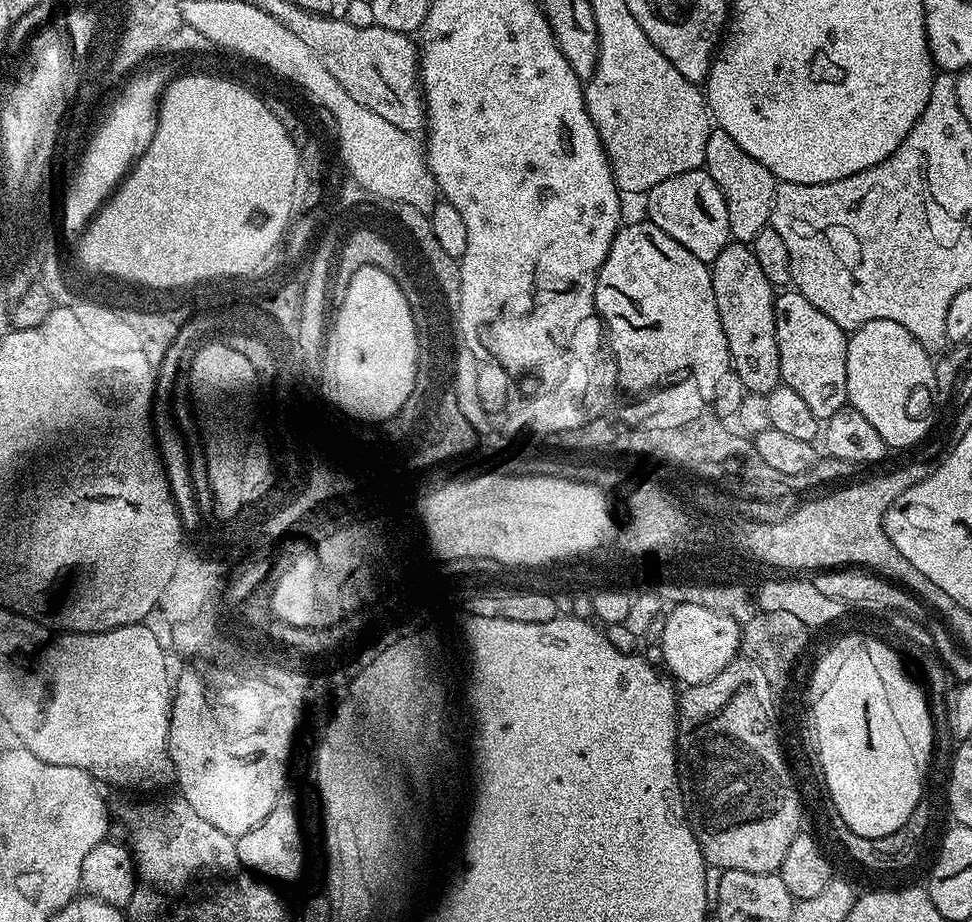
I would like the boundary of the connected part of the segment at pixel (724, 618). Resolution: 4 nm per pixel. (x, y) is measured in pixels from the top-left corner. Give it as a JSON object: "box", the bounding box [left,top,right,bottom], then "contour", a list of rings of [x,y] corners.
{"box":[660,604,742,686],"contour":[[[678,604],[671,611],[660,632],[660,652],[668,663],[667,671],[684,686],[704,684],[718,674],[727,672],[737,659],[740,640],[742,644],[741,621],[728,612],[719,612],[710,606]]]}

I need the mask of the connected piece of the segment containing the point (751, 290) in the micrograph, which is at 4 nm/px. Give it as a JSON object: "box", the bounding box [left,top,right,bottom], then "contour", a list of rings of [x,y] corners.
{"box":[710,242,781,396],"contour":[[[729,242],[710,265],[714,302],[718,302],[718,318],[726,334],[728,352],[732,355],[734,376],[744,383],[745,393],[767,396],[781,387],[780,347],[776,333],[776,297],[774,285],[762,274],[758,258],[744,242]]]}

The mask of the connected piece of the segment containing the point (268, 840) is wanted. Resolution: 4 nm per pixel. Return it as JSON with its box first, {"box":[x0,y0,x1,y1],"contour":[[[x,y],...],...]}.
{"box":[235,794,304,884],"contour":[[[291,794],[280,796],[274,810],[254,830],[235,837],[235,842],[242,866],[261,878],[292,884],[304,872],[304,832],[300,829],[300,808]]]}

